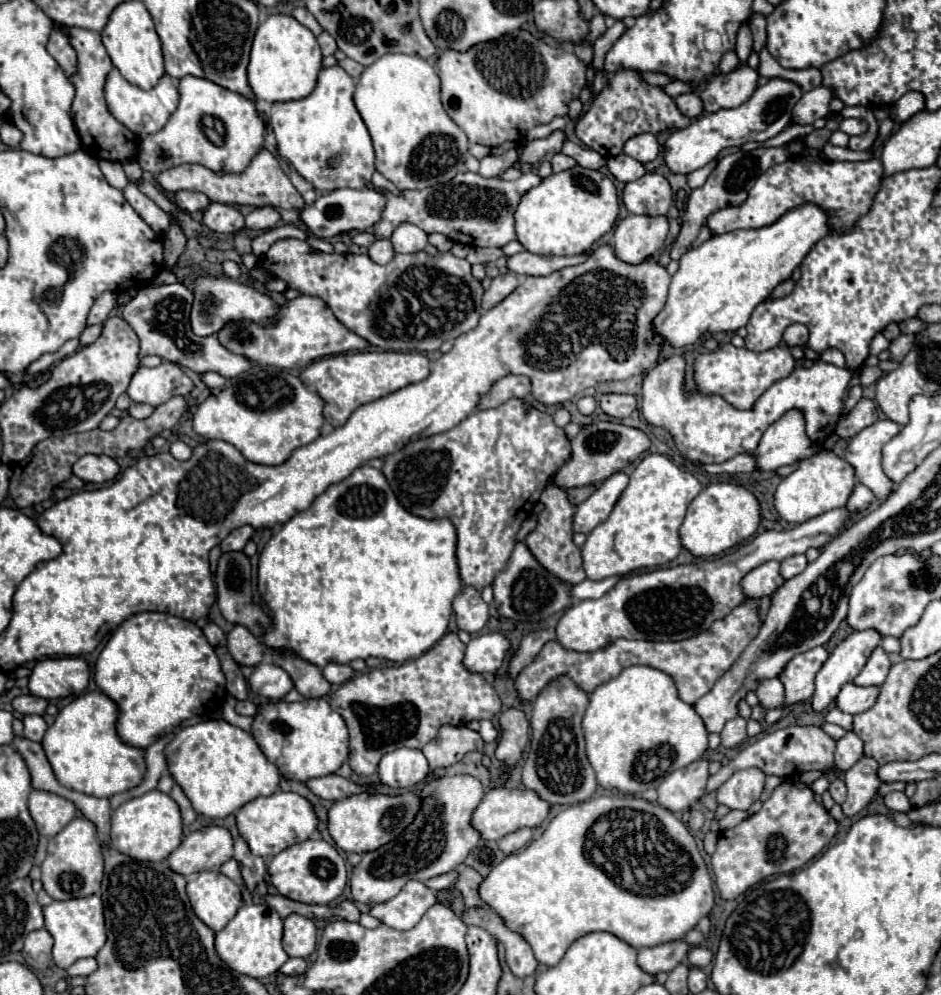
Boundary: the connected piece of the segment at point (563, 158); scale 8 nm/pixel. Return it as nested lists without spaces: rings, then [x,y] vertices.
[[[557,153],[557,155],[551,159],[551,165],[553,165],[553,173],[559,173],[559,171],[567,171],[567,169],[575,167],[577,161],[571,159],[571,157],[567,157],[567,155],[563,155],[563,153]]]

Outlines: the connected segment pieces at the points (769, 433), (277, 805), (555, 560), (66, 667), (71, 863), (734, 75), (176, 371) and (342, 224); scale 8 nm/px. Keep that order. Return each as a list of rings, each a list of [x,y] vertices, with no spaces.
[[[789,409],[763,433],[755,459],[759,471],[775,471],[783,465],[793,465],[815,455],[821,445],[813,443],[805,433],[805,419],[801,409]]]
[[[285,791],[249,801],[235,813],[235,819],[241,837],[249,843],[251,851],[259,857],[275,857],[289,845],[307,841],[319,823],[313,805],[305,797],[297,793],[285,793]]]
[[[553,477],[547,481],[545,491],[541,493],[539,501],[543,503],[543,511],[537,517],[537,527],[535,531],[531,531],[525,539],[525,543],[529,545],[533,557],[537,557],[537,561],[557,579],[561,579],[563,583],[569,585],[577,585],[585,579],[585,571],[583,571],[583,563],[581,563],[581,551],[579,547],[573,543],[573,505],[567,501],[567,491],[559,485],[555,485]]]
[[[81,657],[41,659],[29,675],[29,691],[35,697],[57,699],[81,695],[89,683],[89,667]]]
[[[77,817],[61,833],[49,839],[47,857],[41,865],[43,889],[47,891],[47,895],[59,901],[89,897],[99,893],[101,879],[103,879],[103,853],[95,835],[95,825],[85,817]]]
[[[739,65],[731,73],[717,71],[703,87],[701,101],[707,113],[715,113],[717,109],[731,109],[745,103],[759,81],[759,73],[749,65]]]
[[[161,363],[157,367],[139,367],[131,377],[127,395],[131,401],[161,405],[175,395],[188,396],[193,389],[191,379],[175,363]]]
[[[335,189],[329,193],[319,195],[313,205],[305,205],[299,211],[299,219],[307,225],[307,229],[319,237],[329,239],[339,235],[341,231],[367,231],[371,229],[379,217],[381,209],[385,209],[385,197],[371,189]]]

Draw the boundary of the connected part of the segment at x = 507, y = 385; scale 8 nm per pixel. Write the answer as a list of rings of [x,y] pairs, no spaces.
[[[507,375],[503,379],[499,379],[497,383],[493,383],[493,387],[489,389],[489,393],[485,393],[479,399],[477,409],[493,409],[493,407],[499,407],[501,403],[509,401],[511,397],[525,399],[527,393],[531,393],[531,381],[527,377]]]

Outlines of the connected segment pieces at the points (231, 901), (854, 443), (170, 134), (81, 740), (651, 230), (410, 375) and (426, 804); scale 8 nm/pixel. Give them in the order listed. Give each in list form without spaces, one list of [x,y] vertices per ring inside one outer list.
[[[203,871],[187,883],[195,915],[213,931],[221,931],[243,905],[241,889],[219,871]]]
[[[879,419],[871,427],[851,437],[845,449],[845,461],[855,469],[855,479],[867,485],[881,501],[887,499],[895,487],[895,483],[883,471],[881,449],[899,431],[901,431],[899,423]]]
[[[187,75],[179,81],[179,107],[167,125],[141,139],[137,161],[141,169],[159,173],[183,163],[199,163],[215,173],[241,173],[263,145],[265,123],[253,101],[217,83]]]
[[[97,691],[75,697],[67,707],[59,711],[55,723],[45,731],[41,745],[61,785],[95,797],[111,797],[125,793],[143,781],[143,751],[125,745],[117,737],[117,713],[117,705],[107,695]]]
[[[629,215],[615,227],[611,247],[617,259],[631,265],[639,265],[645,259],[653,257],[665,245],[667,233],[667,217]]]
[[[363,351],[363,353],[345,353],[323,357],[307,365],[299,379],[305,385],[311,385],[319,397],[323,399],[323,417],[333,425],[339,427],[347,423],[349,415],[375,399],[381,399],[405,385],[423,381],[429,375],[429,359],[421,353],[395,351]]]
[[[456,775],[427,783],[421,789],[421,811],[415,821],[397,837],[375,851],[363,855],[351,871],[351,895],[357,903],[383,903],[395,897],[411,879],[427,881],[435,875],[453,871],[465,861],[471,849],[481,841],[481,833],[471,825],[473,811],[481,803],[485,791],[477,777]]]

